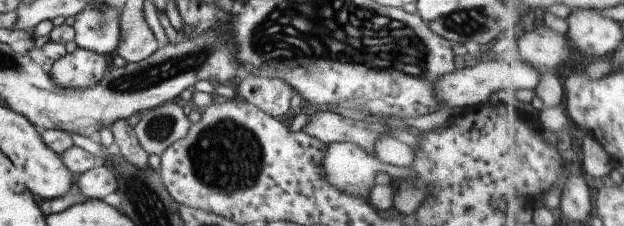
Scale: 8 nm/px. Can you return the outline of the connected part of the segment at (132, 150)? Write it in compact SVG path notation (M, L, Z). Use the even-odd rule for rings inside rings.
M127 120L114 122L110 128L110 133L113 137L112 148L122 158L134 164L134 167L152 170L149 168L148 155L140 147L134 135L133 127L128 124Z

